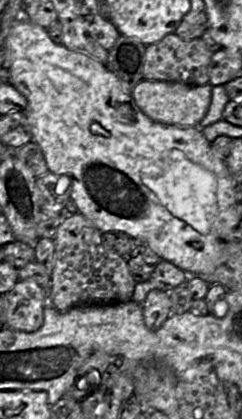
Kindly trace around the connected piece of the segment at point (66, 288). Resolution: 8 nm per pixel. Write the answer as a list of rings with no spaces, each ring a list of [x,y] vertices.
[[[81,213],[69,214],[52,239],[55,250],[49,302],[56,310],[132,300],[137,282],[129,270],[127,257],[104,246],[102,232],[91,220]]]

